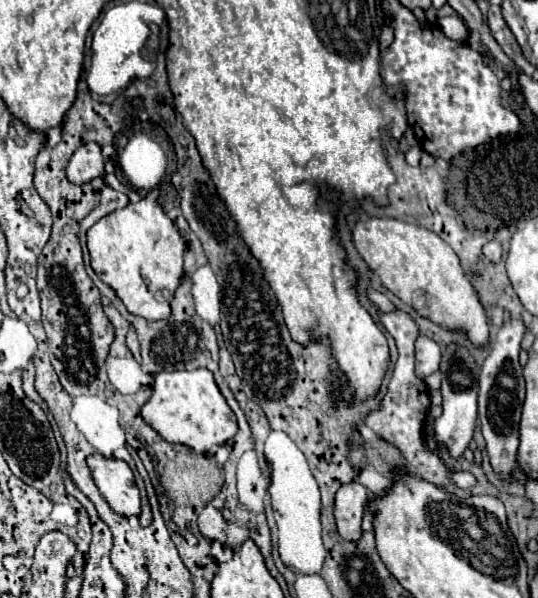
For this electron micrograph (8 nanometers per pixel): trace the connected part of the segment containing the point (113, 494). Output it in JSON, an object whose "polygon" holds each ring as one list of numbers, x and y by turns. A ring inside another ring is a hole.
{"polygon":[[94,454,88,458,88,468,92,478,110,504,110,508,120,516,138,516,140,514,140,490,136,486,134,474,124,460,104,458]]}

